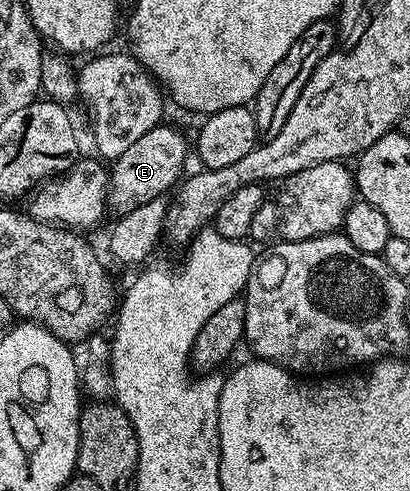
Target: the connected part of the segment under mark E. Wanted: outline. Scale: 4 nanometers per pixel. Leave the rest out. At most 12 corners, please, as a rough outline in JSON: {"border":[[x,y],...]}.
{"border":[[162,124],[112,159],[108,209],[130,214],[182,181],[188,142]]}

